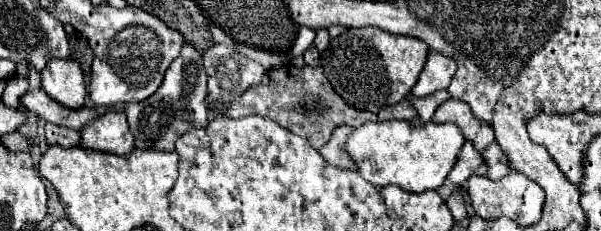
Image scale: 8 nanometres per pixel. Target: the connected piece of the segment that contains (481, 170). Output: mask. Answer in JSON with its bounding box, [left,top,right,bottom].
[447,142,487,184]

